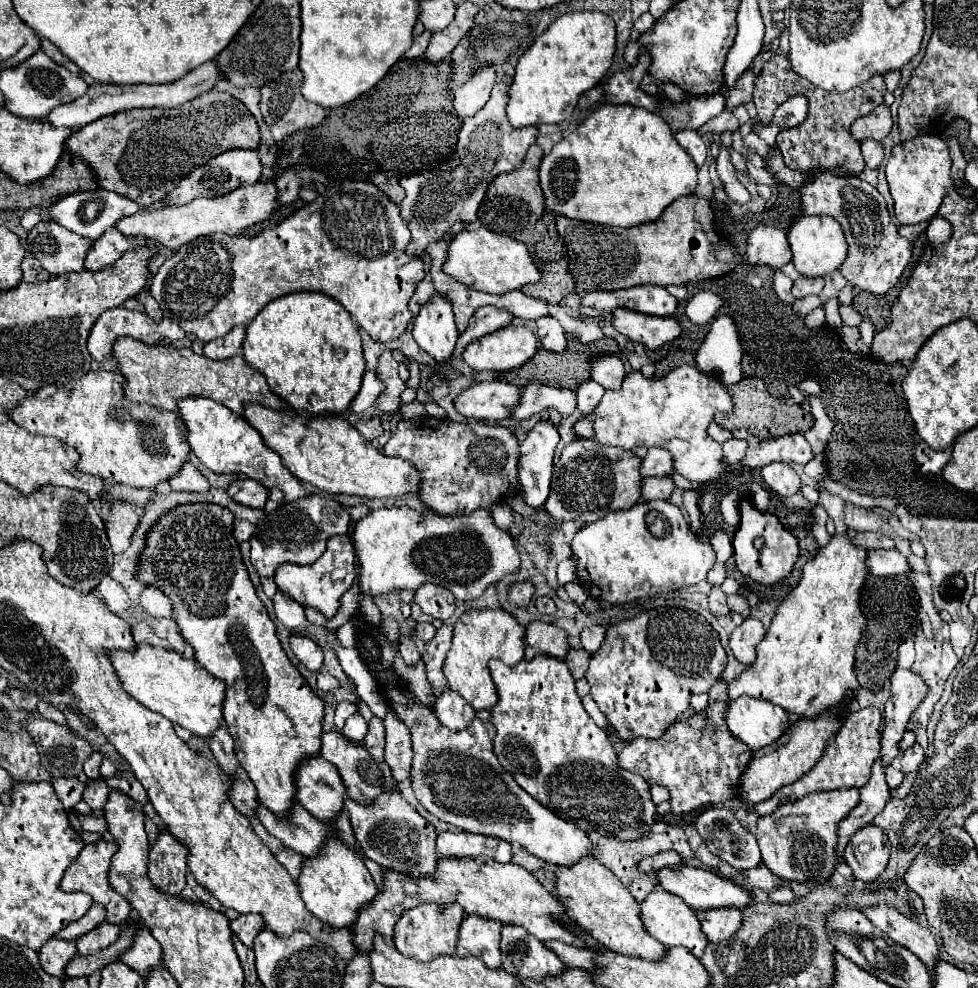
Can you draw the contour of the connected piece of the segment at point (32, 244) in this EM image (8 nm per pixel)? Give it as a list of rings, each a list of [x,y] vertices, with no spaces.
[[[41,221],[29,231],[27,245],[31,255],[37,257],[51,275],[65,275],[85,269],[85,255],[93,241],[83,239],[55,221]]]

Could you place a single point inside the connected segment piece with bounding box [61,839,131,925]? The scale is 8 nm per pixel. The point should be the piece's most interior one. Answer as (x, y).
(88, 872)

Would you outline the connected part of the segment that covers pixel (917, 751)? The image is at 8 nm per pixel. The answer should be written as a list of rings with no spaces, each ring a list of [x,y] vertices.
[[[915,743],[915,745],[909,747],[909,749],[905,749],[905,751],[903,751],[903,757],[901,757],[903,773],[911,773],[911,771],[915,771],[915,769],[921,765],[923,759],[925,759],[925,753],[923,753],[923,749],[921,749],[919,743]]]

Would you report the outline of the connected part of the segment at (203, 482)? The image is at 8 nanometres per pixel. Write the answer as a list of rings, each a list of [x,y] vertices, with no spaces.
[[[185,461],[181,471],[173,479],[169,479],[169,485],[175,491],[199,491],[199,493],[205,493],[209,489],[209,481],[189,461]]]

